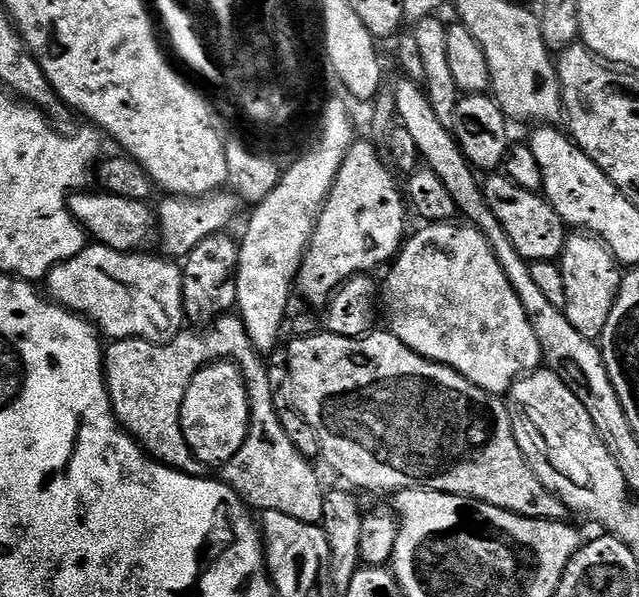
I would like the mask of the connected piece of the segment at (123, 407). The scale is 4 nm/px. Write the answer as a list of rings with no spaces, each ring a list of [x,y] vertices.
[[[228,315],[218,318],[202,332],[187,332],[180,332],[166,345],[134,337],[111,341],[106,346],[103,374],[107,376],[107,390],[115,418],[139,442],[148,457],[181,473],[204,476],[205,468],[191,453],[182,433],[182,403],[186,389],[199,369],[211,362],[230,359],[246,374],[251,397],[251,428],[243,449],[221,469],[223,484],[238,491],[252,510],[281,511],[293,515],[293,519],[301,519],[301,523],[319,525],[323,520],[325,489],[319,486],[319,477],[311,466],[314,464],[293,447],[289,435],[285,435],[285,427],[281,427],[280,406],[275,405],[271,377],[263,366],[264,358],[255,350],[245,331],[243,320],[237,315]]]

